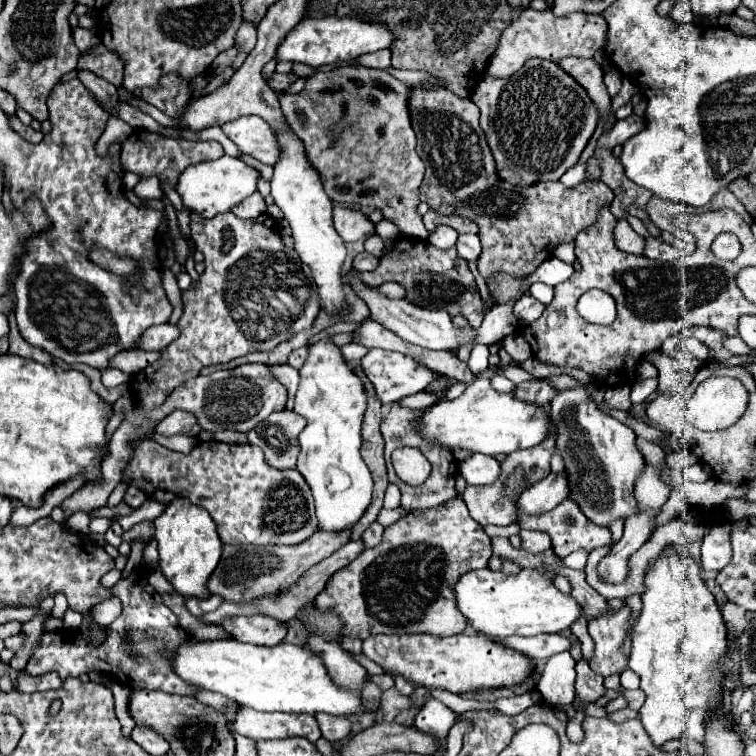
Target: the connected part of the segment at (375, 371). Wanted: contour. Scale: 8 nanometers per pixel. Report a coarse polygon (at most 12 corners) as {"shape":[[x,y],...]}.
{"shape":[[370,349],[360,367],[380,403],[420,393],[436,373],[414,359]]}

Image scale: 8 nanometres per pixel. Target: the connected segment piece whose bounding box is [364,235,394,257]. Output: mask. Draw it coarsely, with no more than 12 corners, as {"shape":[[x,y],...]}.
{"shape":[[378,235],[364,241],[364,249],[374,257],[380,257],[386,247],[394,243],[384,241]]}

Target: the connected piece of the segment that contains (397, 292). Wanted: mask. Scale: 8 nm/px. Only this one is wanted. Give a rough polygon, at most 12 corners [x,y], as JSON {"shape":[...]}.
{"shape":[[382,283],[376,289],[390,299],[402,299],[404,289],[398,283]]}

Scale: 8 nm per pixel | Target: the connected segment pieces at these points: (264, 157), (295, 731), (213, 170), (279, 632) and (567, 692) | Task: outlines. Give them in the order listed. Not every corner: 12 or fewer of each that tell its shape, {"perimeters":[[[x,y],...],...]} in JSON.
{"perimeters":[[[238,117],[222,131],[240,147],[268,165],[278,145],[262,117]],[[236,709],[230,731],[250,739],[294,735],[312,743],[320,727],[312,715]],[[238,157],[190,165],[178,179],[188,211],[210,219],[256,193]],[[230,617],[220,627],[254,645],[282,643],[286,629],[272,617]],[[570,651],[552,655],[538,691],[554,707],[574,701]]]}

